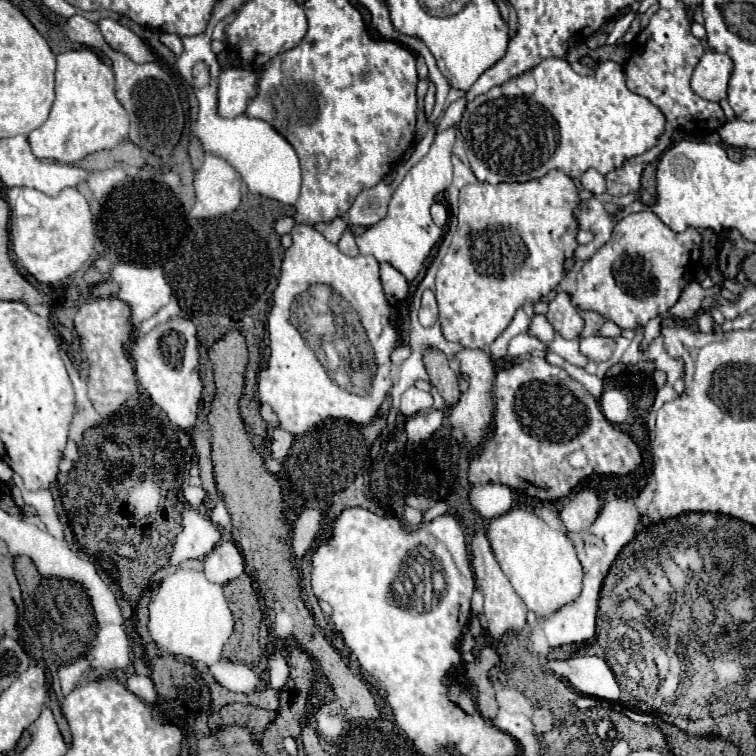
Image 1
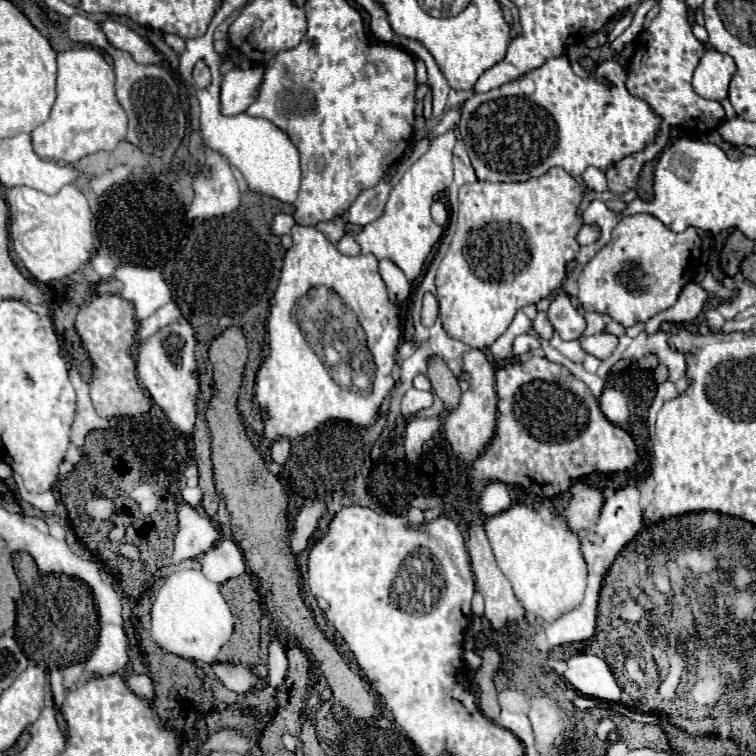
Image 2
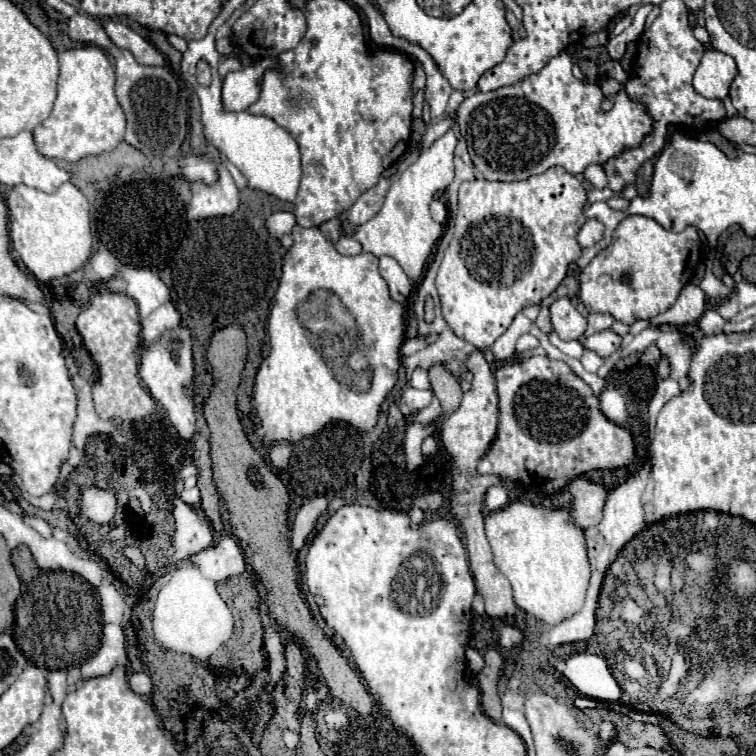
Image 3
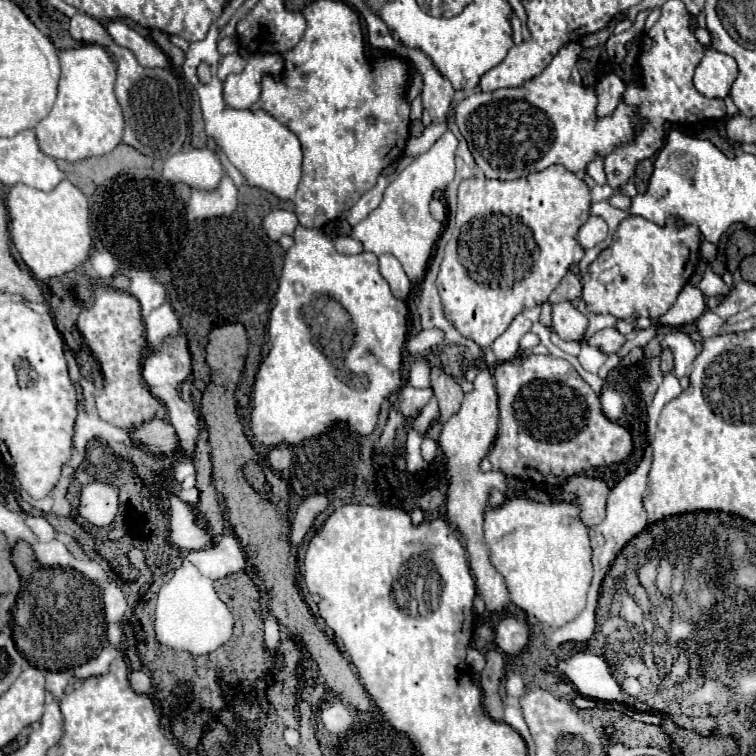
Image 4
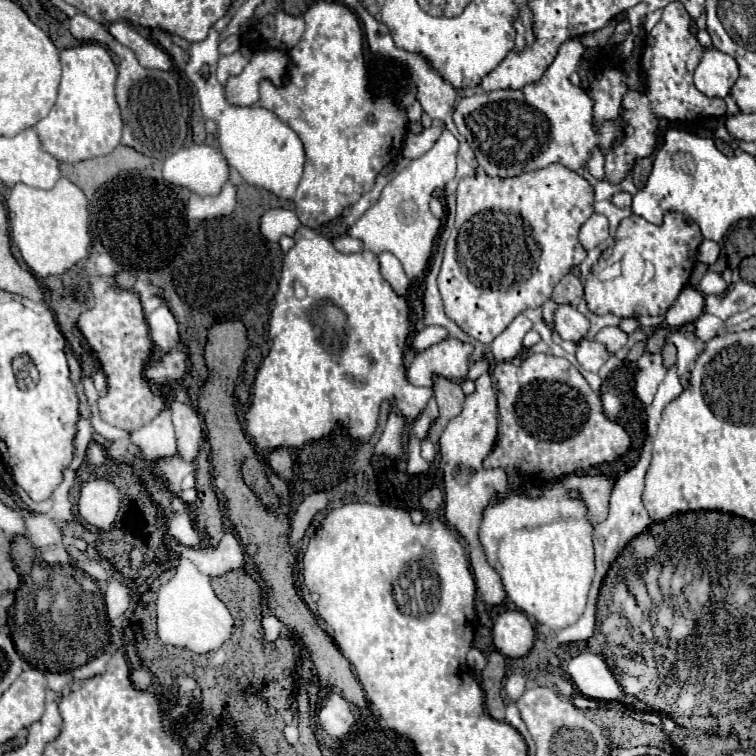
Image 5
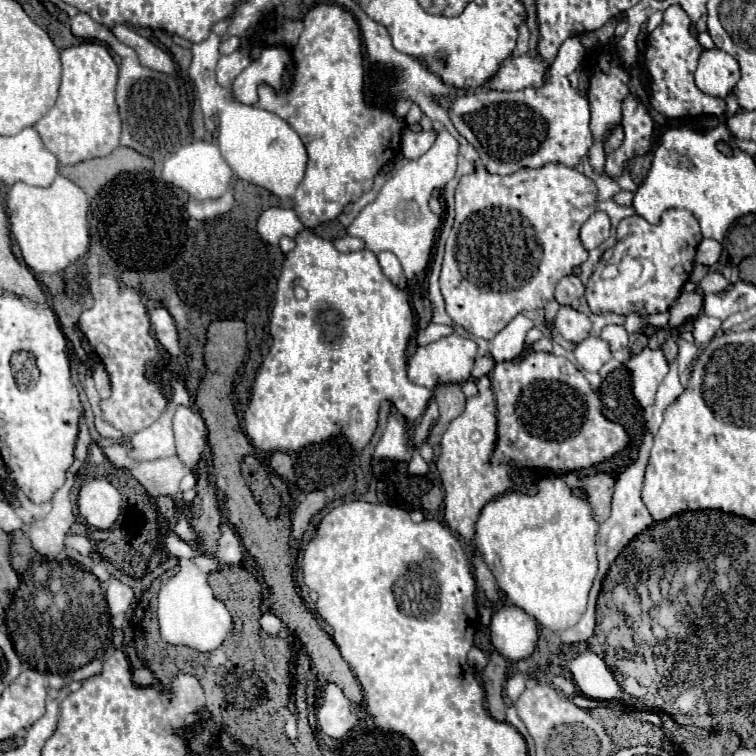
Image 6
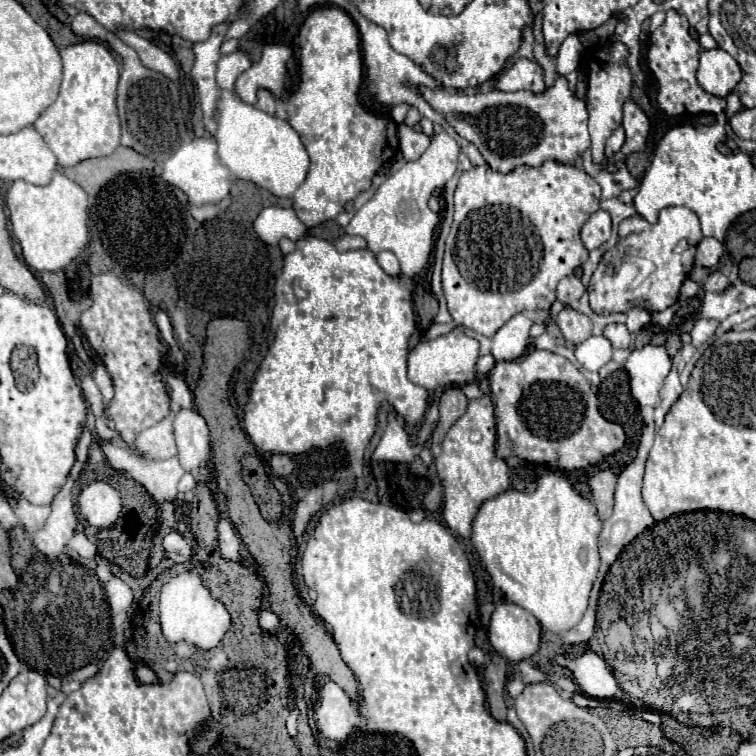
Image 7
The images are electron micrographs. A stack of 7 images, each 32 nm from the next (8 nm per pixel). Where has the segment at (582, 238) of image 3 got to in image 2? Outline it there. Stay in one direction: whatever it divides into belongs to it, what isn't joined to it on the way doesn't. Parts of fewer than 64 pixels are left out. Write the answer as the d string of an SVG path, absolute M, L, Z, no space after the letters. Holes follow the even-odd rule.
M584 226L584 228L580 228L580 232L578 232L578 244L582 244L582 246L586 246L586 244L592 244L596 238L598 238L598 228L594 228L594 226Z

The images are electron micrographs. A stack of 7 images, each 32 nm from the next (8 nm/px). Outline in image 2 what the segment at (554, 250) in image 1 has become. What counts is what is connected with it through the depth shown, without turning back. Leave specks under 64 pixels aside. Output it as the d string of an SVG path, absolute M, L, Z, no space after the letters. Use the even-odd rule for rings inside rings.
M552 168L550 172L546 172L540 178L532 178L526 182L512 182L512 184L488 184L488 182L474 182L474 184L464 184L460 188L460 210L458 210L458 228L454 234L454 240L450 244L448 254L444 256L438 274L436 274L436 298L438 298L438 306L440 306L440 320L444 324L444 330L450 338L464 342L470 348L480 348L486 350L492 346L492 342L508 328L508 324L512 322L514 314L528 306L528 304L536 304L542 298L550 296L556 288L560 288L564 276L566 276L566 264L570 260L576 258L578 254L578 242L576 242L576 234L582 228L582 218L578 216L578 206L582 202L582 188L578 186L578 182L568 176L562 168Z

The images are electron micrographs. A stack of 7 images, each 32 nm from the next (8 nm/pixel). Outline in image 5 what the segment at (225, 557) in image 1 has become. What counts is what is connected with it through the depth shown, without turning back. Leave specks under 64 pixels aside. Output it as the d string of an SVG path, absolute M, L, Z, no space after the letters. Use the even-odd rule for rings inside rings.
M226 532L214 552L196 552L194 564L202 568L202 574L216 578L224 576L228 570L244 568L244 552L238 538L232 532Z

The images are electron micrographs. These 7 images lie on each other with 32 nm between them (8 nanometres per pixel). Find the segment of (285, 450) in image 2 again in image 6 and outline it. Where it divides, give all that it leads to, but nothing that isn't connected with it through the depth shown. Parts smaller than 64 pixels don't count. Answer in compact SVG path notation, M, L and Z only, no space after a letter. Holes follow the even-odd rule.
M272 452L270 456L270 466L272 470L278 474L278 472L288 472L292 468L292 458L288 452Z

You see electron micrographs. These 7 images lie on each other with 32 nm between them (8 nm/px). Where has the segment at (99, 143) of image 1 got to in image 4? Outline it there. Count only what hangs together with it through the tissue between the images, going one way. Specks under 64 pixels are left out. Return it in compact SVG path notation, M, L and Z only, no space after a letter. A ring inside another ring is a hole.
M98 44L64 50L60 52L60 68L62 74L54 108L34 130L40 150L56 160L68 162L112 152L122 142L124 116L114 96L116 66L108 52Z

